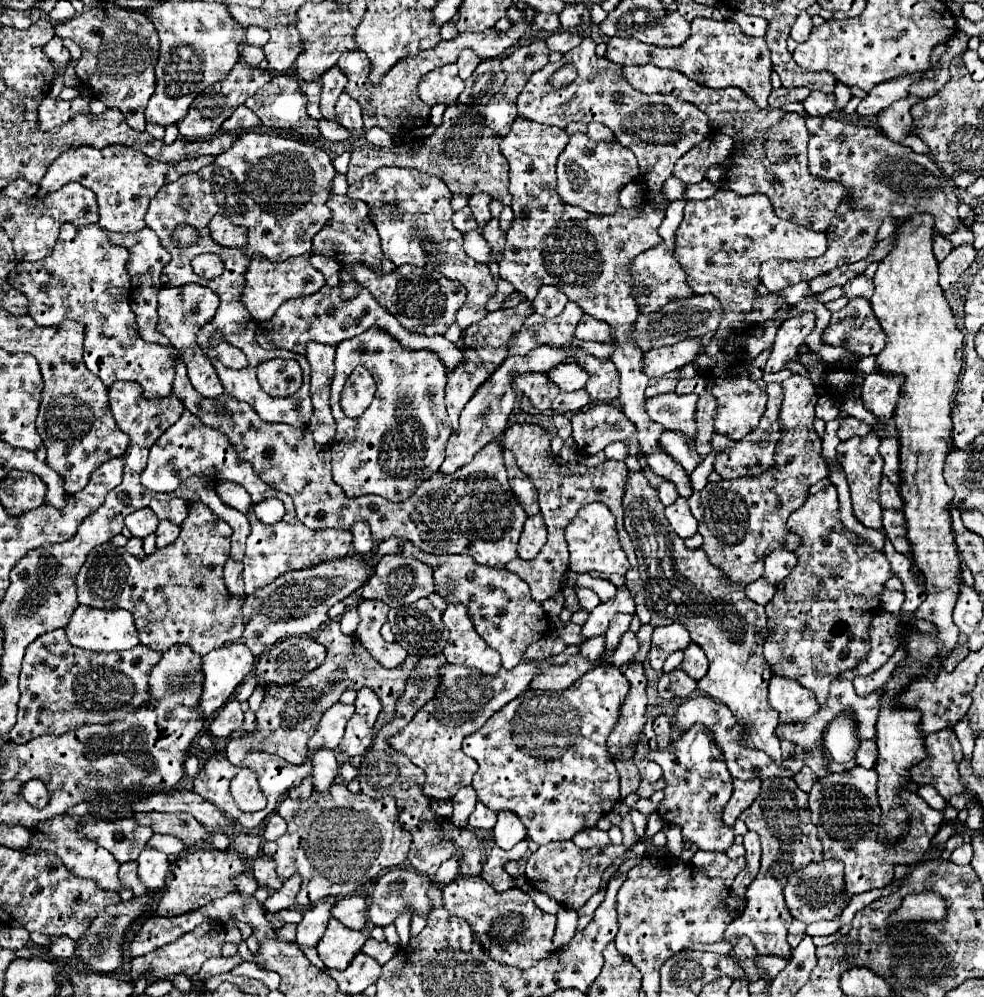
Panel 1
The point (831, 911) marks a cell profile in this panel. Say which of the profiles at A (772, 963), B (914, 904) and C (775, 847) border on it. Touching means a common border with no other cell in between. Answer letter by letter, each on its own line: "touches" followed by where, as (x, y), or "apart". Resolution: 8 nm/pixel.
A: apart
B: apart
C: touches (786, 882)

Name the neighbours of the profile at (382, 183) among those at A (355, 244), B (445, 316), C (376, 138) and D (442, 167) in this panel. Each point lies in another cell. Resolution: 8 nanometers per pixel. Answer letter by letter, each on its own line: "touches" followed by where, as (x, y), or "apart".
A: touches (380, 244)
B: touches (443, 276)
C: apart
D: touches (407, 168)

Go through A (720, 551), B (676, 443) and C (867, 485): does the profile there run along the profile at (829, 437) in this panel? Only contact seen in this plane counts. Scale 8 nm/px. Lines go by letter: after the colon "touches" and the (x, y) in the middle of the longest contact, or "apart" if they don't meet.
A: touches (822, 454)
B: apart
C: touches (838, 454)

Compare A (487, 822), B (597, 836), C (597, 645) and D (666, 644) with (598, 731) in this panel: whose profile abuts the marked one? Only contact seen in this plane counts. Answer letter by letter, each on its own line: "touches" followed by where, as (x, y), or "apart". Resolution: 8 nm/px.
A: touches (487, 806)
B: touches (582, 830)
C: touches (603, 649)
D: apart

